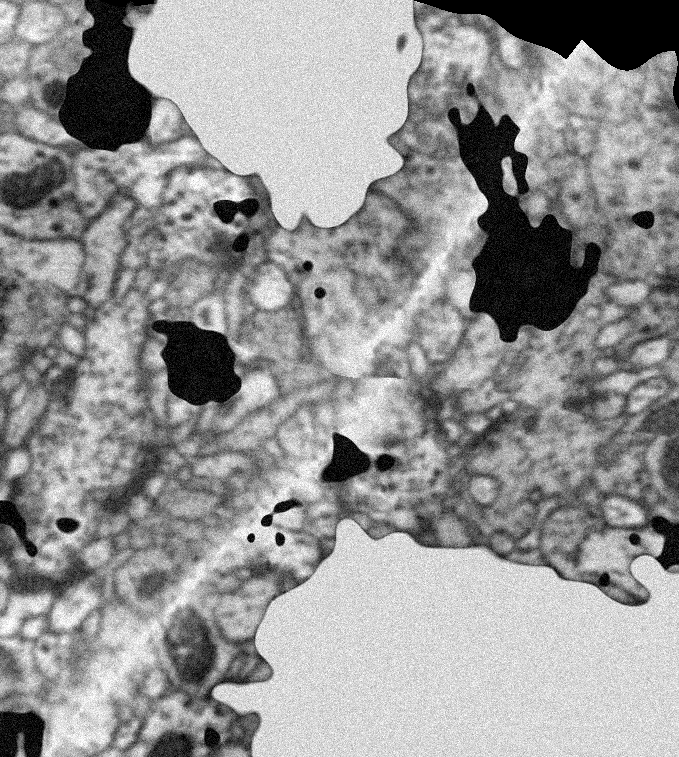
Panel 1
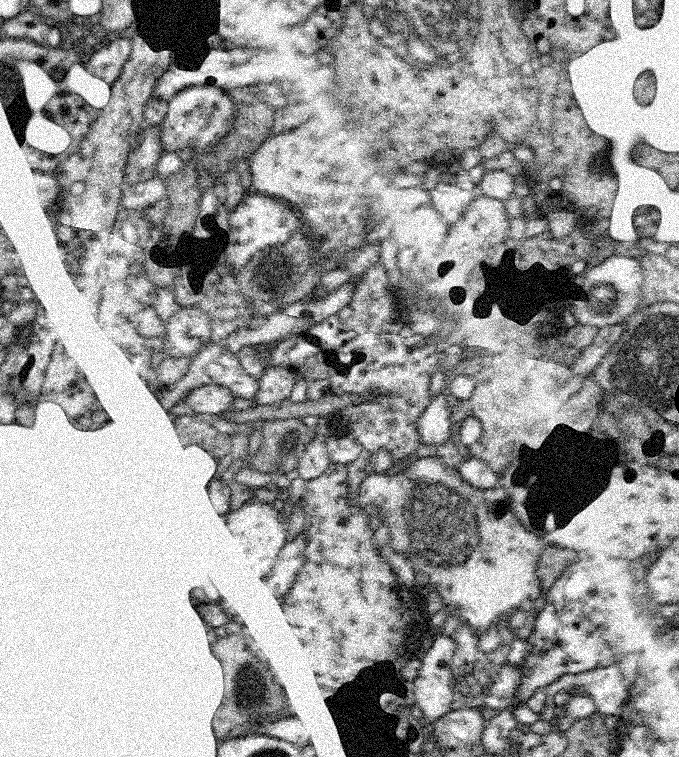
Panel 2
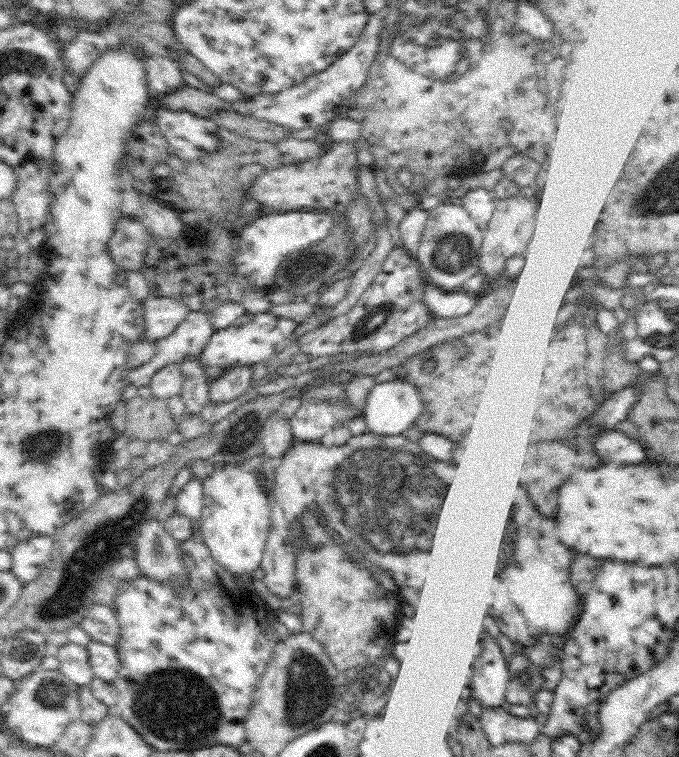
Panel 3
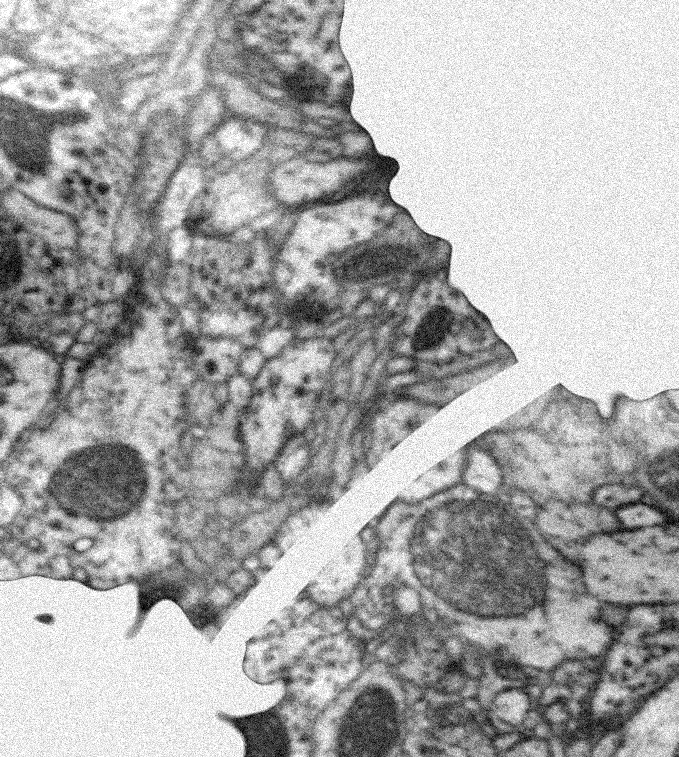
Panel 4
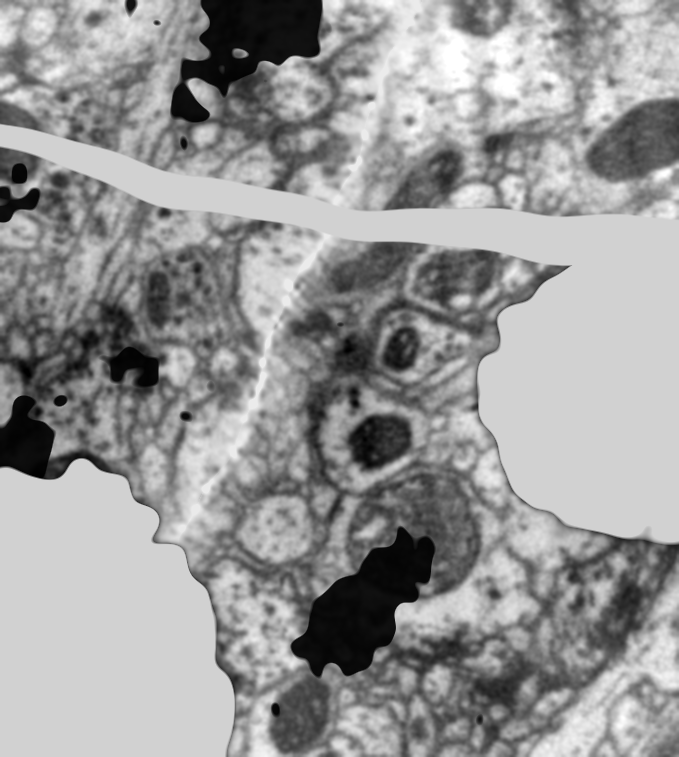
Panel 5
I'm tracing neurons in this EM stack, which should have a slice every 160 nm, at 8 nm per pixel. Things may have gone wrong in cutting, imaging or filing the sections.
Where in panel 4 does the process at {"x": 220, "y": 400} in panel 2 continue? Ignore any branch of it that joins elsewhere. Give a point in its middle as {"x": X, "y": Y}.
{"x": 224, "y": 433}

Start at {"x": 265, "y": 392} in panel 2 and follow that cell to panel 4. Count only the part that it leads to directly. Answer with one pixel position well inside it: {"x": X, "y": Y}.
{"x": 294, "y": 459}

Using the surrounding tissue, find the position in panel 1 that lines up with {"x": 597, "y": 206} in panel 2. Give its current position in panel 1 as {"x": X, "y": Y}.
{"x": 625, "y": 286}

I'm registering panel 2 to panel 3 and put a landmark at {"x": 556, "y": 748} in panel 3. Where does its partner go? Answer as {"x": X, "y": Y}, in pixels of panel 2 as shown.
{"x": 500, "y": 736}

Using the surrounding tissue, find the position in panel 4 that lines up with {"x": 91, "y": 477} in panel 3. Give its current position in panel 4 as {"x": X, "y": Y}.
{"x": 158, "y": 525}

